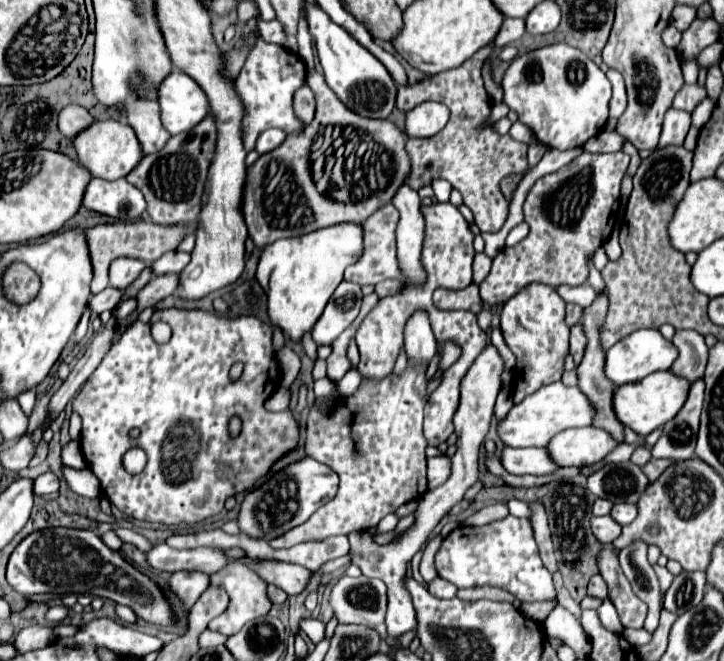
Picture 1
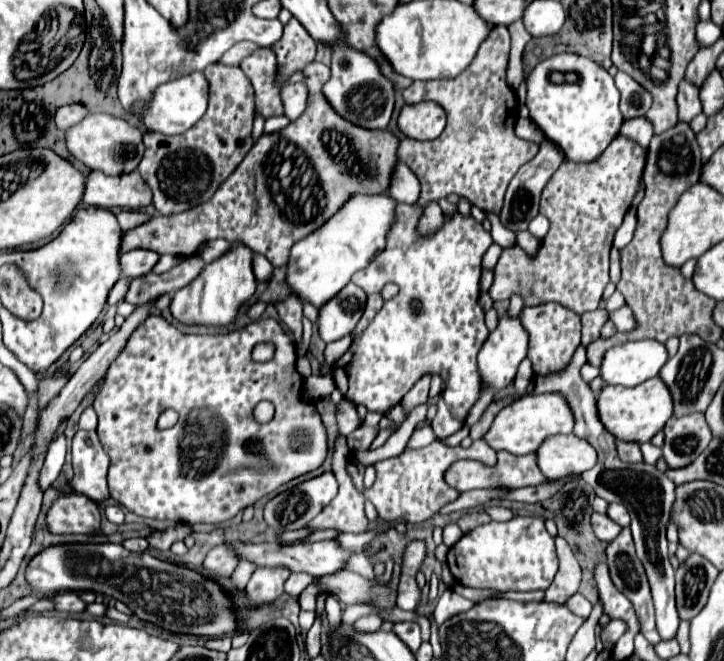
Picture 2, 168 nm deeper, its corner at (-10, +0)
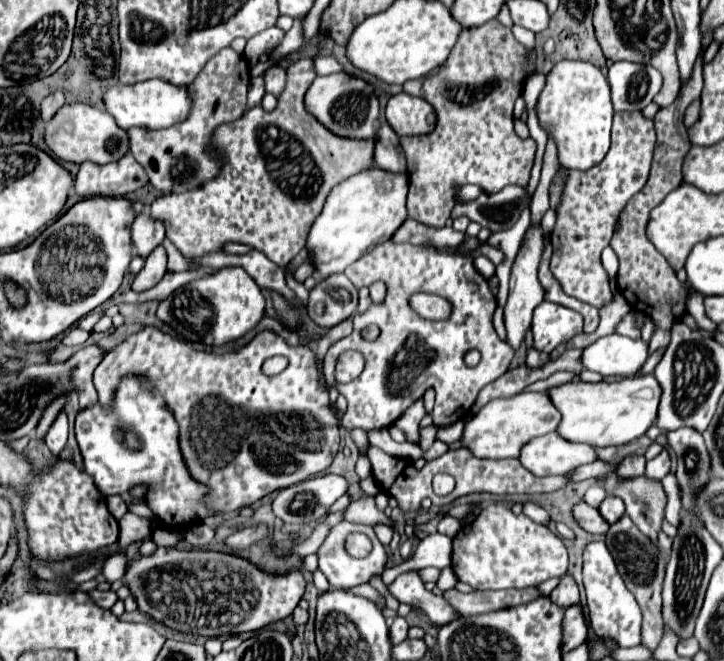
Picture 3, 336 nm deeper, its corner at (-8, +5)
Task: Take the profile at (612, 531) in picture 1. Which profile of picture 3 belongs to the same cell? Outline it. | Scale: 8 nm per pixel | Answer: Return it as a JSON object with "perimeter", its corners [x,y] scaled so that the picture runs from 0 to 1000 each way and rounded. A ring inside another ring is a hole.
{"perimeter":[[[809,759],[793,766],[793,784],[815,808],[837,808],[837,802],[843,799],[843,793],[831,784],[831,778],[823,769],[812,766]]]}

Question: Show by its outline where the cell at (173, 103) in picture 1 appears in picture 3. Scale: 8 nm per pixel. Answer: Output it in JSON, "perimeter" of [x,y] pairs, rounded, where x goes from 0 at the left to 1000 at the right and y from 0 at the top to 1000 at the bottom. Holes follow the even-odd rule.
{"perimeter":[[[199,121],[191,127],[160,127],[144,142],[146,166],[160,179],[163,191],[171,197],[182,191],[193,194],[235,194],[246,185],[254,185],[262,175],[265,148],[260,139],[260,130],[240,130],[227,121]]]}

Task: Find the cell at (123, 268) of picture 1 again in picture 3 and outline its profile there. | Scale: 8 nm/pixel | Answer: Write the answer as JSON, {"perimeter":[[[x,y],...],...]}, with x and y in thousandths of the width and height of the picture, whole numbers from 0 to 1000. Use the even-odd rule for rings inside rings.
{"perimeter":[[[193,324],[182,339],[182,372],[185,381],[196,390],[204,390],[204,384],[221,372],[227,363],[227,339],[210,333],[202,324]]]}

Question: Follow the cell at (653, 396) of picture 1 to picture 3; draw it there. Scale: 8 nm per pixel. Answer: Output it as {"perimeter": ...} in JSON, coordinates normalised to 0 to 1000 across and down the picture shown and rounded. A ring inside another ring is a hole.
{"perimeter":[[[881,566],[851,578],[785,578],[757,590],[757,596],[776,626],[771,648],[776,663],[815,675],[856,675],[884,663],[906,638],[914,587],[901,566]]]}

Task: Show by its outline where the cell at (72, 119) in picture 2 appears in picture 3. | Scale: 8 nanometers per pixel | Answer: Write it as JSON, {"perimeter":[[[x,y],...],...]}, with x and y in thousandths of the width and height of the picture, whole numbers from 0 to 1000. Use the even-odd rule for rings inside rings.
{"perimeter":[[[75,139],[58,151],[58,179],[66,185],[91,157],[88,139]]]}

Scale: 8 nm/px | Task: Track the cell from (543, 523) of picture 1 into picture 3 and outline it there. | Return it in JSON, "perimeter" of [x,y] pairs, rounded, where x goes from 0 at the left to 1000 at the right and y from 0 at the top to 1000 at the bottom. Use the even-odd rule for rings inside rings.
{"perimeter":[[[779,868],[773,874],[773,884],[762,893],[760,908],[776,920],[785,920],[798,911],[798,884],[787,868]]]}

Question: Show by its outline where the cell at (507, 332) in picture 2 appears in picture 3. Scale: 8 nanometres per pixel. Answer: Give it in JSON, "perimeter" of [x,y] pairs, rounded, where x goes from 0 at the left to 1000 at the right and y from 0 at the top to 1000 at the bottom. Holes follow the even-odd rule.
{"perimeter":[[[729,345],[721,375],[713,387],[713,396],[707,402],[707,418],[704,418],[704,448],[699,454],[696,463],[696,490],[699,490],[699,520],[704,520],[710,530],[718,526],[718,520],[727,511],[727,502],[732,499],[732,487],[735,487],[735,472],[738,466],[751,454],[751,439],[743,427],[743,396],[746,396],[746,384],[749,384],[749,372],[751,372],[751,354],[749,345]]]}

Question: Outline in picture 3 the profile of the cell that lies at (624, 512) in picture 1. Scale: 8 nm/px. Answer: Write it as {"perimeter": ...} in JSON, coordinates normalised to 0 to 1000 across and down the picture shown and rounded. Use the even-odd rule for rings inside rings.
{"perimeter":[[[837,750],[826,772],[829,772],[829,778],[834,781],[837,790],[848,793],[848,790],[854,790],[854,784],[862,781],[862,759],[851,750]]]}

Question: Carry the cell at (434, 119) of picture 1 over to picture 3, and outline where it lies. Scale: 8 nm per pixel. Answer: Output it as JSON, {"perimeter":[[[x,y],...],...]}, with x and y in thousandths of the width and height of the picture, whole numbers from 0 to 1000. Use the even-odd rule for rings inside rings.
{"perimeter":[[[547,142],[536,151],[533,182],[550,206],[591,203],[602,191],[599,163],[586,151],[564,142]]]}

